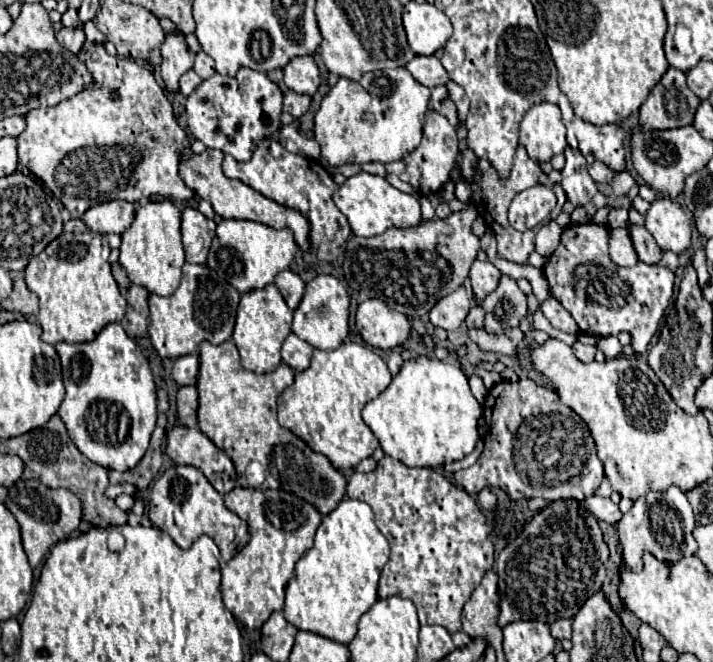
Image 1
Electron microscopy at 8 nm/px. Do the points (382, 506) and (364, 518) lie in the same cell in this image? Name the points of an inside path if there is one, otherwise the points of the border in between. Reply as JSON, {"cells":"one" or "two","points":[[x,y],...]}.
{"cells":"two","points":[[346,495],[370,505],[374,512],[376,525],[382,532],[382,535],[386,537],[391,547],[388,562],[380,573],[377,590],[379,597]]}

